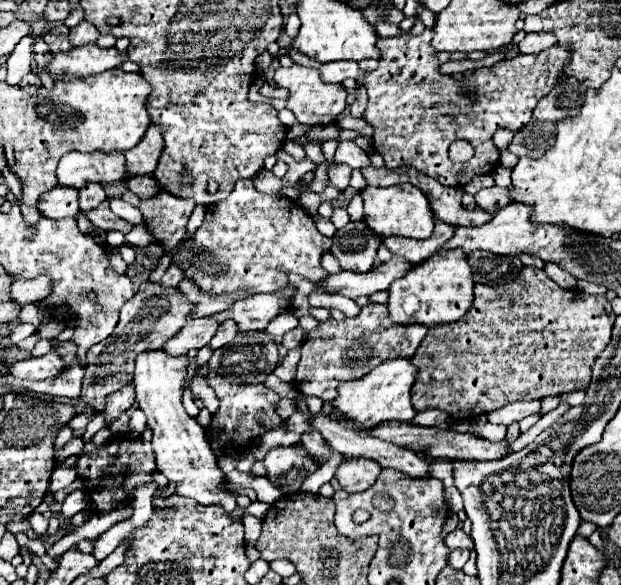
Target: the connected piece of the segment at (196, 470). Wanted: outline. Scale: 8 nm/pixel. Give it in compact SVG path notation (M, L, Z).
M149 349L149 353L139 353L137 361L135 361L135 375L133 375L135 389L137 389L135 401L145 411L147 425L153 431L153 451L155 451L155 457L157 457L157 469L171 483L175 483L175 495L191 497L191 499L199 501L201 505L219 505L227 513L233 513L239 507L237 505L237 493L227 487L227 477L219 467L217 455L213 453L211 445L207 443L205 429L197 423L197 419L187 415L187 411L183 407L183 401L181 401L183 399L183 385L187 381L187 367L189 367L187 355L169 357L163 349Z

